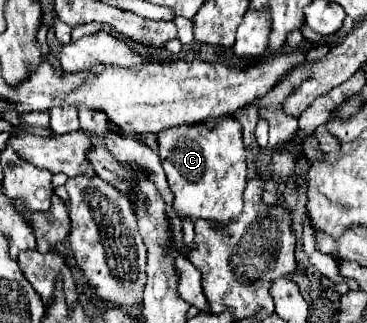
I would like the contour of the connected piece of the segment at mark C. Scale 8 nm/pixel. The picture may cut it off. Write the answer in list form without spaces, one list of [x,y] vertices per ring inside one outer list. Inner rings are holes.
[[[221,119],[213,129],[203,125],[177,125],[161,131],[157,137],[161,165],[167,173],[173,191],[173,209],[179,219],[207,219],[221,227],[241,215],[247,185],[247,151],[237,119]]]

